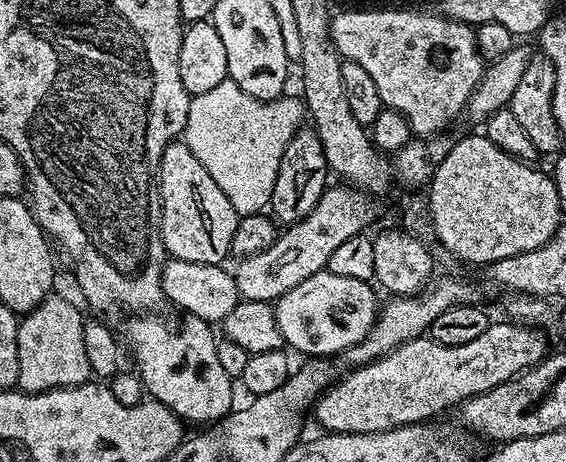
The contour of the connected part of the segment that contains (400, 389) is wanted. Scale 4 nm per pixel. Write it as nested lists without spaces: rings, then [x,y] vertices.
[[[491,322],[488,330],[480,334],[480,338],[475,338],[473,342],[464,342],[464,346],[444,346],[429,338],[419,338],[401,344],[396,350],[381,356],[379,360],[347,371],[318,397],[312,409],[312,416],[326,427],[323,429],[327,433],[387,432],[400,426],[433,421],[438,418],[434,416],[440,415],[445,408],[457,409],[463,400],[484,394],[546,359],[546,340],[534,326],[523,326],[518,322],[505,323]]]

